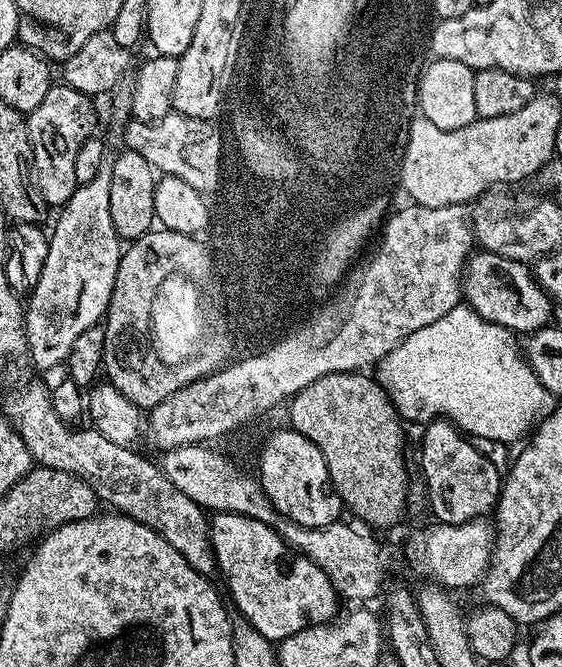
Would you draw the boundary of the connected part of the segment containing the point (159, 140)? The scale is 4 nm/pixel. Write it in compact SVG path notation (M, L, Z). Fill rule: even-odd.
M171 111L166 118L144 124L129 119L123 125L124 140L131 151L142 154L157 173L177 176L182 182L190 182L194 190L211 194L220 184L220 159L226 156L226 145L221 133L216 133L215 123L190 118L181 112Z

